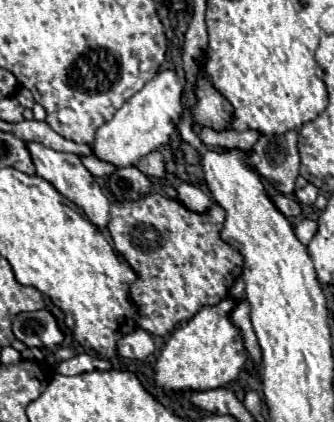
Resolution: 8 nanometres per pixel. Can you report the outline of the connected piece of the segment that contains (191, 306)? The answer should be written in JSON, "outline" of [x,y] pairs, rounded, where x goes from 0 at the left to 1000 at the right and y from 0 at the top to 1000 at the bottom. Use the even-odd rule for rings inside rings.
{"outline":[[[449,457],[419,467],[413,476],[365,476],[335,481],[329,491],[329,528],[323,547],[341,571],[341,590],[383,618],[383,628],[407,642],[413,661],[401,680],[389,680],[389,704],[413,727],[413,770],[461,794],[503,794],[563,756],[575,756],[599,727],[641,723],[671,709],[707,661],[725,652],[731,614],[719,600],[689,590],[671,571],[659,571],[659,533],[671,528],[671,495],[641,486],[617,505],[581,505],[557,495],[539,476],[491,467],[479,457]]]}

